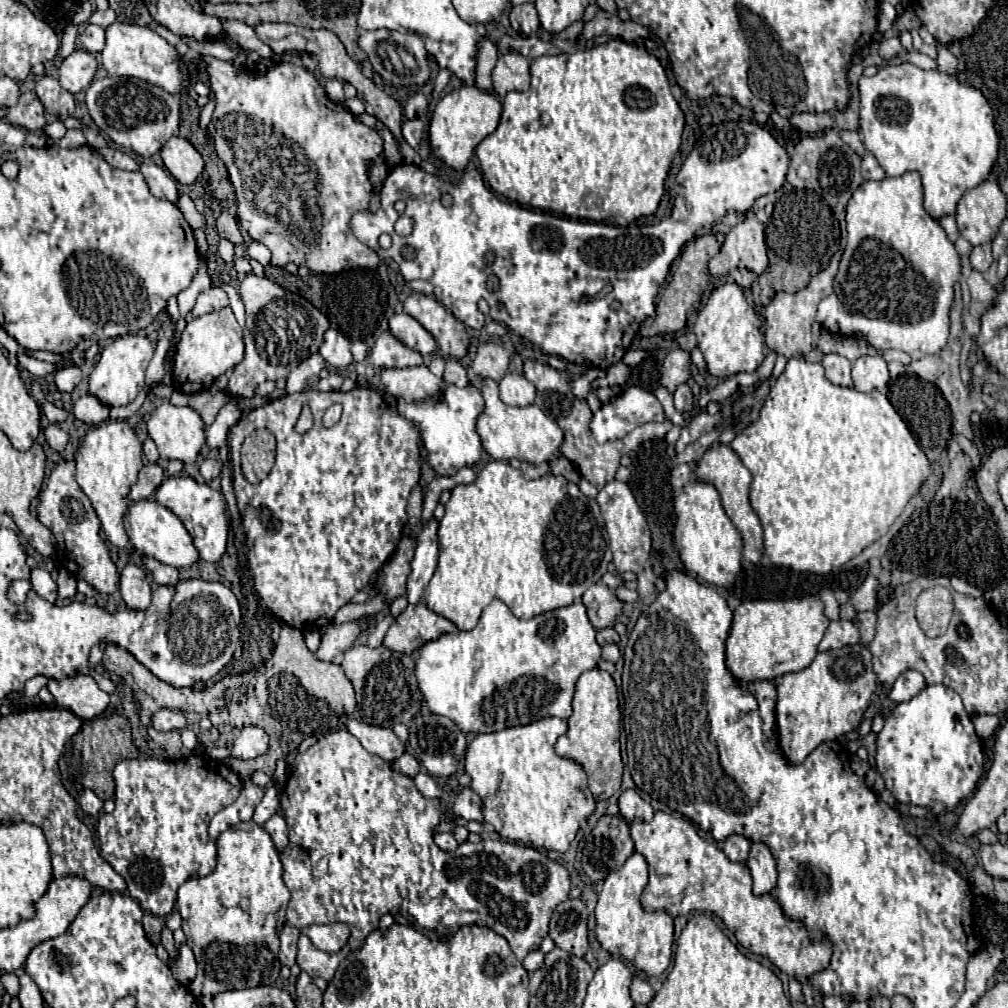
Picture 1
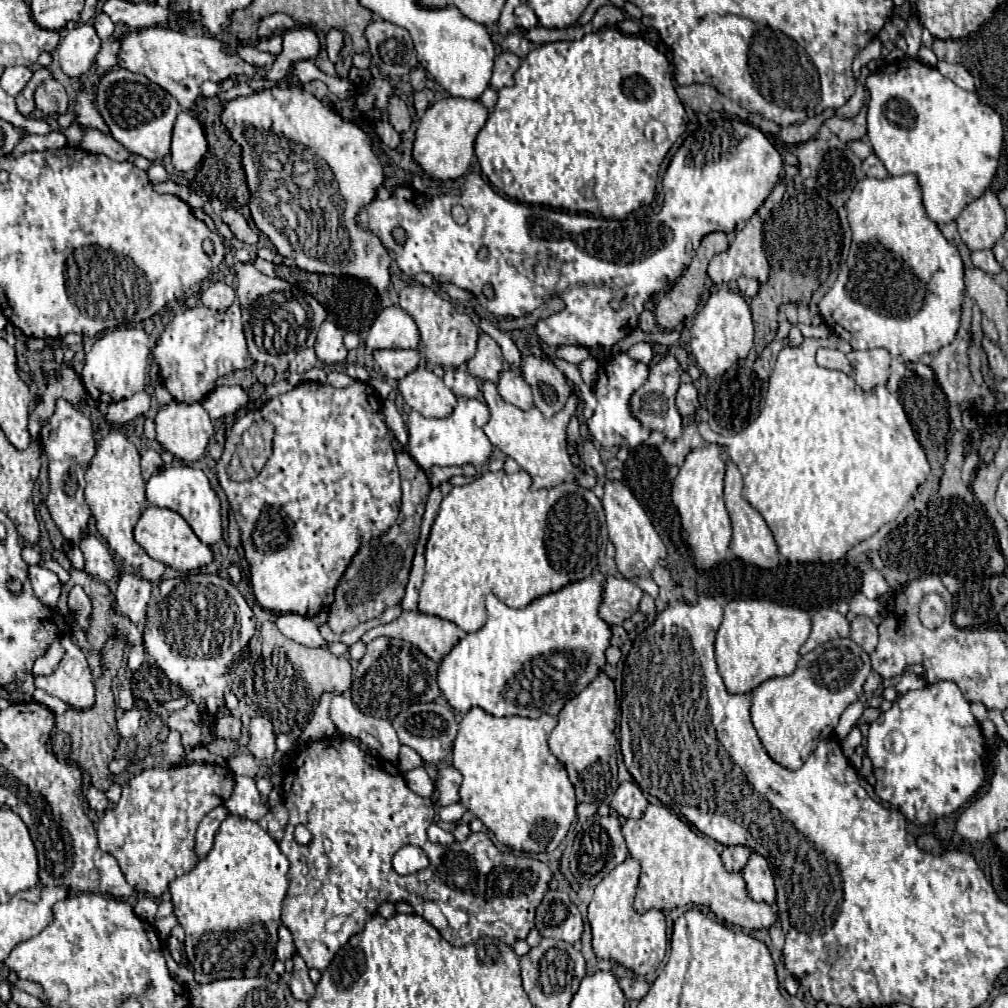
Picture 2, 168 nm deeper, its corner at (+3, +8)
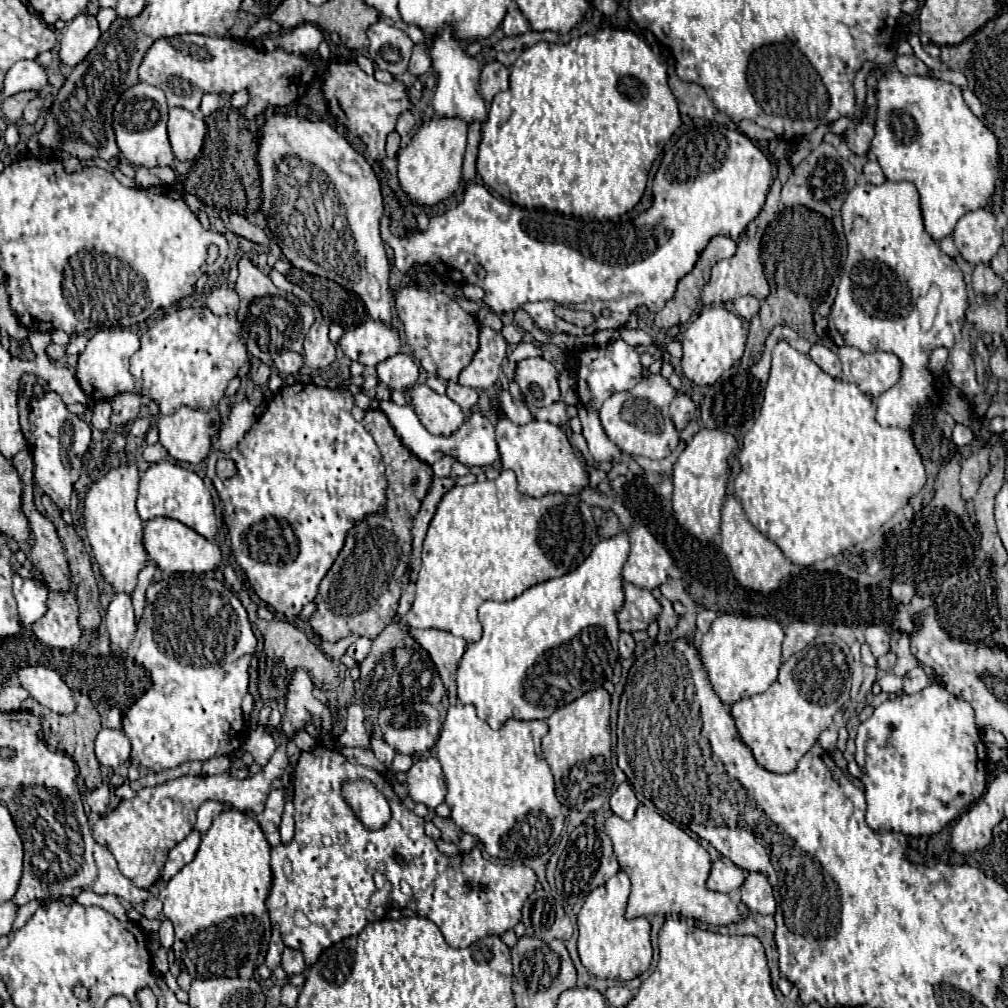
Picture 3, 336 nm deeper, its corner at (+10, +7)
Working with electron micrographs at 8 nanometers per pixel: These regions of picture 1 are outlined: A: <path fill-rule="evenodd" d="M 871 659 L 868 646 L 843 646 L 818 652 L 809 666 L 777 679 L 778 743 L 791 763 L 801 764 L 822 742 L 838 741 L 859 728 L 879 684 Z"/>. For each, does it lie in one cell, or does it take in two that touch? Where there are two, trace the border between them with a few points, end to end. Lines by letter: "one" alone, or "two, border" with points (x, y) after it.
A: one

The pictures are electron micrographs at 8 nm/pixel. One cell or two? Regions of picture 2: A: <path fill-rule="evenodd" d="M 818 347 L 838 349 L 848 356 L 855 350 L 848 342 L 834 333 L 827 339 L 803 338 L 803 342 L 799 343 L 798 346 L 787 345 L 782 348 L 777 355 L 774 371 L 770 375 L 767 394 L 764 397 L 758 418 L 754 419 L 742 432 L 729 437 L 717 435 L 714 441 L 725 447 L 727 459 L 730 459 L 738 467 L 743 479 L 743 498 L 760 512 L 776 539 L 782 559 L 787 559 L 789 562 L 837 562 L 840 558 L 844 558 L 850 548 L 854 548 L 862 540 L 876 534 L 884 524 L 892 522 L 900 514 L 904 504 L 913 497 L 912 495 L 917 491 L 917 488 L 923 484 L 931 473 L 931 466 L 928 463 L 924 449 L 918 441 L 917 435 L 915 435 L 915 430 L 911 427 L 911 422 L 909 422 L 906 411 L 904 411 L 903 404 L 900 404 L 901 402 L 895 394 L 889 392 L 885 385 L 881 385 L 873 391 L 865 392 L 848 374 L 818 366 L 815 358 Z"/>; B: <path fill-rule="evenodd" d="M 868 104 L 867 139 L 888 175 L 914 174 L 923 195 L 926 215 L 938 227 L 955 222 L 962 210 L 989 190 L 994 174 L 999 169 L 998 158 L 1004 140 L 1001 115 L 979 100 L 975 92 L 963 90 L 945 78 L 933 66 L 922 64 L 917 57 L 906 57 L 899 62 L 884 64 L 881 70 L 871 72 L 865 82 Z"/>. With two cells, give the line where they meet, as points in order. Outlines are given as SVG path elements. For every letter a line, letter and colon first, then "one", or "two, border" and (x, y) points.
A: one
B: one

